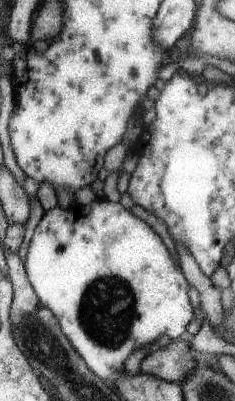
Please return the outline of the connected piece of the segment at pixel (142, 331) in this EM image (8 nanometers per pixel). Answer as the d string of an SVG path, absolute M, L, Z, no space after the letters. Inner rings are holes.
M93 200L84 206L73 203L67 210L62 210L56 205L44 211L40 221L34 228L23 265L27 271L27 279L30 281L32 288L38 294L39 300L51 310L56 320L59 321L59 327L62 329L64 336L67 336L75 351L83 357L87 367L96 376L110 384L116 380L116 377L120 378L124 374L124 360L132 350L146 343L153 342L162 334L170 339L182 337L185 332L184 327L196 315L192 312L192 306L188 302L186 290L188 290L189 284L180 270L179 264L172 261L168 250L162 246L160 238L141 219L134 218L129 210L124 210L123 205L119 202L114 204L113 202L106 202L106 200L104 202Z

